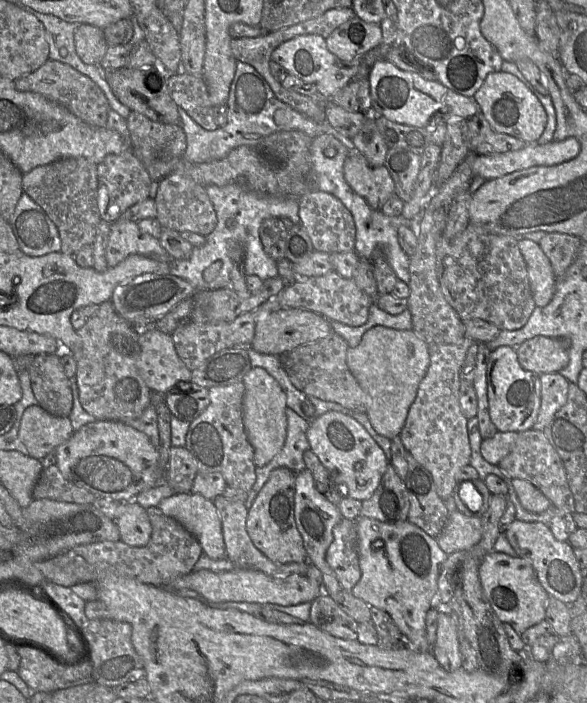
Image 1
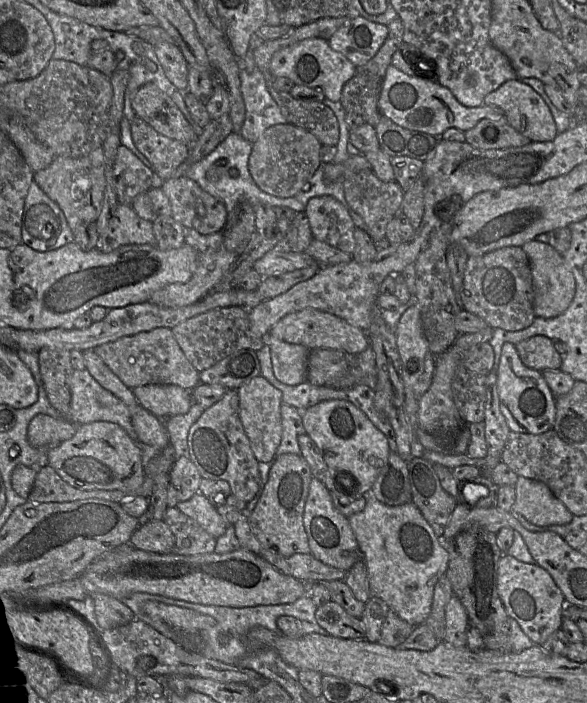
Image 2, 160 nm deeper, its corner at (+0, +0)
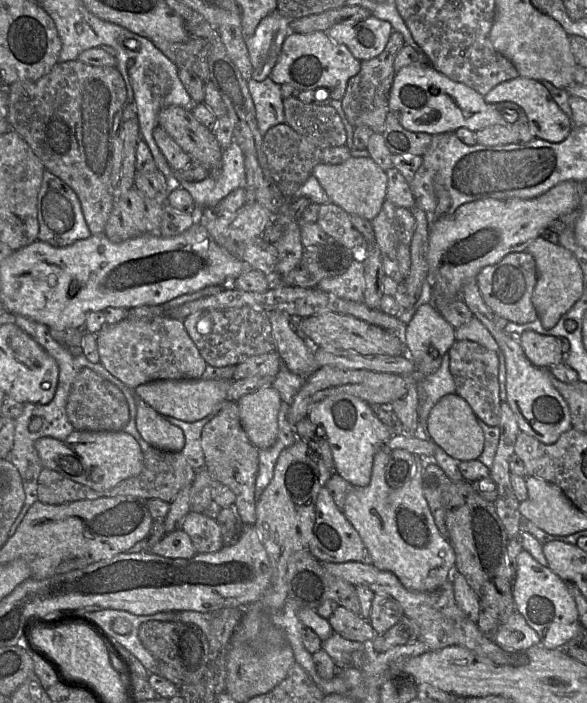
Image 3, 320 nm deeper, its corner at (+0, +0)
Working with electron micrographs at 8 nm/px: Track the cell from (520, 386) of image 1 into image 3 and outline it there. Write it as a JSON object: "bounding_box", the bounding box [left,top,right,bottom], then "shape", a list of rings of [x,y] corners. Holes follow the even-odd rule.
{"bounding_box":[460,280,571,444],"shape":[[[476,280],[466,281],[460,291],[460,298],[491,333],[500,347],[505,360],[505,402],[514,413],[518,428],[544,444],[555,443],[560,435],[571,428],[569,407],[560,393],[551,385],[545,369],[534,366],[525,356],[516,337],[498,329],[493,322],[494,314],[484,303]]]}

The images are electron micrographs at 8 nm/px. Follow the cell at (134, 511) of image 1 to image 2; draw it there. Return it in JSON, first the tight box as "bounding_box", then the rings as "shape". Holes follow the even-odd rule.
{"bounding_box":[130,520,175,554],"shape":[[[163,520],[149,521],[140,524],[133,532],[130,544],[144,551],[166,554],[172,552],[175,537]]]}

